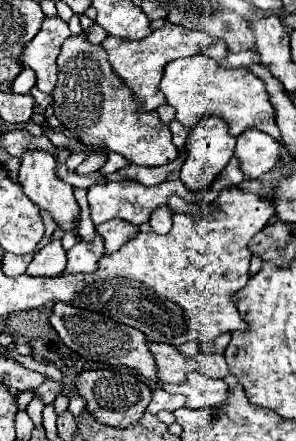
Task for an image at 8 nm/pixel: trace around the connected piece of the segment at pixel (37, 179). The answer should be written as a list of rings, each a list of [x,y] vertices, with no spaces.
[[[26,150],[20,158],[20,168],[18,168],[18,178],[20,178],[20,186],[24,190],[24,194],[28,194],[28,198],[40,206],[44,212],[48,212],[56,224],[64,230],[70,230],[74,224],[74,218],[80,214],[80,206],[74,198],[72,186],[62,182],[56,176],[56,160],[52,154],[44,152],[44,150]]]

